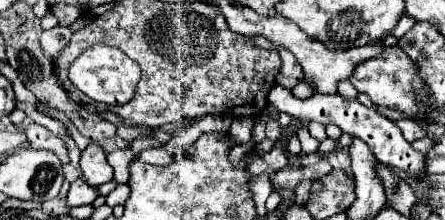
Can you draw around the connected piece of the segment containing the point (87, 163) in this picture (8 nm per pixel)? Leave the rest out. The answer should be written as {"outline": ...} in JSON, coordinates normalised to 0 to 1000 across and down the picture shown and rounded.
{"outline":[[[200,655],[187,691],[182,691],[182,782],[187,809],[200,845],[227,845],[245,818],[254,818],[254,764],[240,736],[240,700],[227,664],[218,655]]]}

